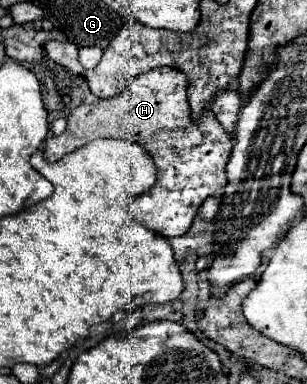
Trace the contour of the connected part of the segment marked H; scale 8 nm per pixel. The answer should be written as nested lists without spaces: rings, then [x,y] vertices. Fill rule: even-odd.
[[[163,66],[137,76],[119,96],[111,100],[97,100],[71,110],[67,118],[67,130],[61,136],[51,136],[47,140],[43,150],[45,160],[57,162],[65,154],[85,146],[95,138],[141,141],[144,149],[149,150],[148,153],[154,153],[152,159],[157,166],[157,181],[149,192],[133,200],[131,214],[137,222],[165,238],[183,236],[205,198],[225,186],[225,160],[229,160],[233,146],[231,136],[225,134],[223,126],[209,110],[203,112],[199,122],[193,122],[187,86],[189,80],[185,74]],[[150,140],[171,140],[169,146],[173,148],[168,150],[164,144],[154,144]]]

